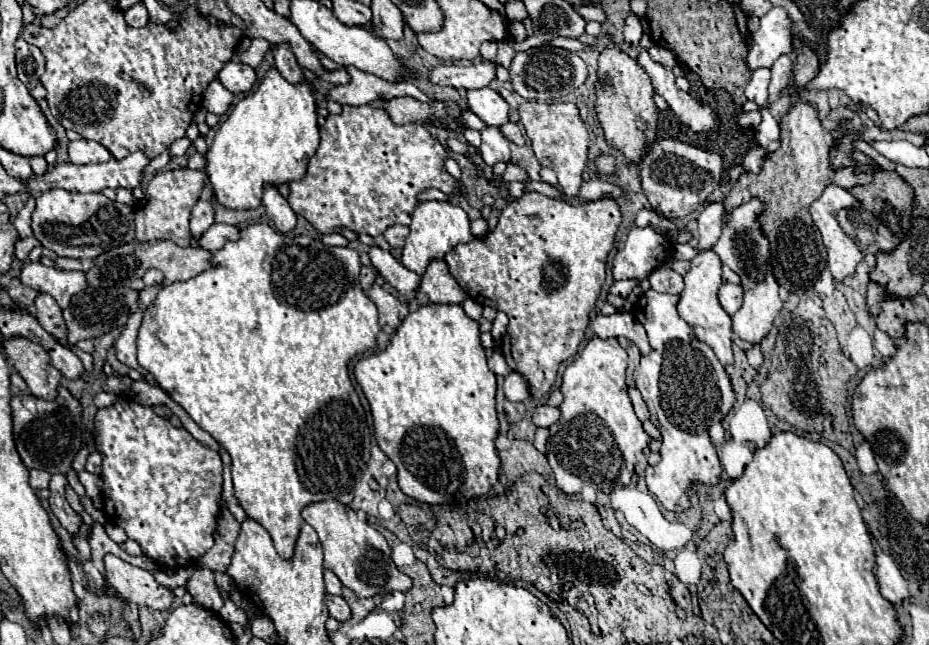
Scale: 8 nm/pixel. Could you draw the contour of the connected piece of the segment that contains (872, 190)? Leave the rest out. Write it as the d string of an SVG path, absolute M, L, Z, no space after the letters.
M876 168L872 174L872 182L864 186L854 186L850 188L858 204L848 210L840 210L836 214L838 224L842 230L858 244L860 250L864 252L890 252L900 244L904 238L908 224L910 224L910 208L912 208L912 186L894 170L880 170Z

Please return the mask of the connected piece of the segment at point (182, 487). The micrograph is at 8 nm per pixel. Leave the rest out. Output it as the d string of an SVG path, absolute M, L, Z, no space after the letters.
M120 396L112 406L108 408L100 408L96 412L94 418L94 426L92 426L92 434L94 434L94 442L96 442L96 450L102 454L102 496L104 496L104 512L110 524L120 526L128 538L136 540L142 548L142 552L152 558L158 566L162 568L186 568L190 564L194 564L198 558L202 558L206 554L206 550L210 550L214 546L214 532L216 532L216 520L220 514L220 494L222 494L222 460L220 454L204 444L200 444L186 428L176 428L170 420L158 416L150 406L142 406L140 402L136 402L134 398L128 396Z

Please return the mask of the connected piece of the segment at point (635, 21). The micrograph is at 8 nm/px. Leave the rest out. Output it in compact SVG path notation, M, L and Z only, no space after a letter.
M628 14L626 24L624 24L624 42L628 46L634 46L638 40L642 38L642 26L640 26L640 18L636 14Z

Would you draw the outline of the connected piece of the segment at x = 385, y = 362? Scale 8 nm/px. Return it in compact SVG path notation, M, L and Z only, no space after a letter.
M426 304L426 306L420 306L420 308L412 310L400 322L400 326L394 332L394 336L390 338L386 350L370 354L366 358L360 358L356 362L354 376L356 376L358 384L364 390L364 396L370 402L372 418L374 418L374 436L378 440L378 446L396 464L396 468L398 468L398 486L406 496L416 498L416 500L426 502L426 504L456 504L456 502L464 502L468 498L476 498L476 496L486 494L490 490L490 486L498 480L500 458L498 458L496 448L494 448L494 438L498 434L498 416L496 416L496 402L494 402L496 376L494 376L494 372L490 372L490 368L486 364L484 348L480 346L480 324L476 320L468 318L460 304Z

